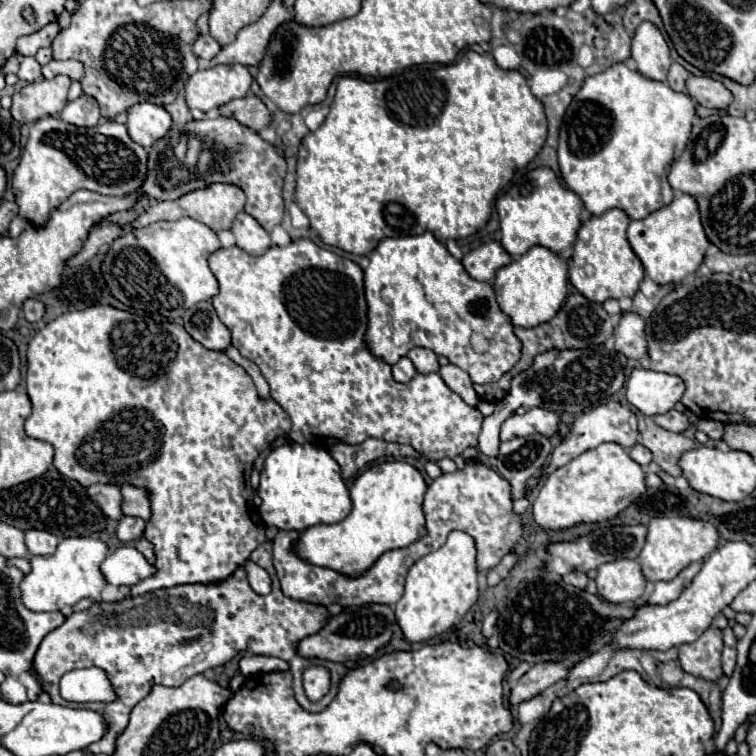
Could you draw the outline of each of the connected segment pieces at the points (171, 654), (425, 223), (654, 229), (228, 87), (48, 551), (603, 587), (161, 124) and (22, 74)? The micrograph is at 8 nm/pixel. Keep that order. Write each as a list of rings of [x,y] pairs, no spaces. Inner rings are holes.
[[[265,540],[259,544],[249,560],[263,566],[273,578],[273,592],[259,596],[253,592],[247,580],[247,572],[239,566],[229,578],[213,584],[181,584],[173,588],[153,590],[153,610],[151,610],[151,592],[125,598],[119,602],[93,602],[85,612],[73,612],[67,616],[65,624],[43,638],[33,668],[43,684],[43,690],[51,696],[55,704],[69,706],[67,700],[59,696],[59,680],[65,672],[73,668],[91,668],[101,666],[111,684],[115,686],[117,700],[109,704],[83,704],[81,708],[97,710],[103,718],[111,718],[111,734],[91,746],[93,754],[113,754],[115,740],[127,728],[129,714],[137,702],[141,702],[155,684],[163,686],[181,686],[187,678],[205,672],[215,666],[223,666],[239,652],[251,652],[261,656],[277,656],[289,662],[293,674],[295,700],[307,712],[321,712],[337,696],[339,682],[347,672],[345,664],[303,658],[297,654],[297,646],[303,638],[317,634],[331,618],[325,606],[301,602],[287,598],[279,588],[279,578],[271,562],[273,542]],[[309,666],[327,666],[333,674],[333,686],[329,694],[319,702],[309,702],[303,694],[301,674]]]
[[[469,50],[455,64],[413,66],[413,68],[405,68],[399,74],[393,74],[389,78],[375,80],[375,82],[367,82],[367,80],[355,78],[355,76],[341,76],[337,80],[337,92],[335,92],[335,98],[333,98],[333,104],[329,108],[325,122],[315,132],[309,132],[301,140],[299,154],[297,154],[295,202],[307,214],[311,228],[319,234],[319,238],[325,244],[337,246],[345,252],[359,254],[359,256],[367,256],[371,250],[375,250],[375,246],[383,238],[411,236],[411,234],[421,234],[425,230],[433,232],[435,238],[439,238],[439,242],[445,242],[449,238],[453,238],[453,240],[467,238],[487,224],[495,198],[502,192],[507,182],[511,181],[515,170],[527,166],[529,160],[541,150],[545,138],[547,138],[547,120],[543,114],[543,104],[531,94],[527,80],[517,70],[499,68],[495,64],[493,56],[489,56],[489,54],[477,54],[477,52]]]
[[[677,194],[669,206],[655,210],[641,220],[631,220],[627,228],[627,238],[633,252],[643,262],[645,272],[657,284],[679,284],[685,276],[693,274],[703,262],[705,250],[709,246],[697,202],[689,194]]]
[[[243,64],[197,70],[185,86],[187,106],[209,112],[229,100],[245,98],[249,94],[251,80],[253,78]]]
[[[27,530],[25,532],[25,544],[31,556],[51,556],[59,544],[57,536],[45,532],[45,530]]]
[[[615,560],[597,568],[597,590],[601,598],[613,604],[631,604],[645,592],[647,580],[643,578],[637,560]]]
[[[141,102],[129,108],[127,118],[129,136],[143,148],[149,150],[159,138],[163,138],[169,132],[169,128],[171,128],[171,114],[163,106]]]
[[[23,58],[21,62],[21,68],[17,72],[17,76],[23,80],[23,82],[35,82],[35,80],[41,80],[41,66],[35,58]]]

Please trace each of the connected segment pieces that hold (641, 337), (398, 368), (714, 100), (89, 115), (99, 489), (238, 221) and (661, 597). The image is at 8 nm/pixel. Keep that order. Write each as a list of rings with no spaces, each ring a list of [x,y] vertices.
[[[623,312],[615,326],[615,350],[627,358],[641,360],[647,356],[645,340],[645,322],[635,312]]]
[[[407,356],[401,358],[397,364],[393,364],[393,378],[397,382],[409,382],[415,374],[417,374],[417,370],[415,370],[413,362]]]
[[[689,76],[687,94],[691,94],[705,108],[727,108],[733,102],[733,94],[723,82],[709,76]]]
[[[79,96],[77,100],[71,100],[61,112],[61,120],[75,126],[95,126],[99,118],[99,104],[93,96]]]
[[[93,484],[87,488],[87,494],[91,500],[99,502],[99,506],[107,514],[107,518],[111,518],[111,520],[123,518],[123,512],[121,512],[123,496],[121,496],[119,486],[115,486],[115,484]]]
[[[239,212],[235,216],[235,222],[233,222],[231,230],[237,238],[237,246],[251,256],[261,256],[271,246],[269,232],[247,212]]]
[[[693,562],[689,564],[687,568],[683,568],[677,578],[669,580],[669,582],[655,582],[655,590],[653,594],[647,598],[647,600],[641,600],[641,602],[655,602],[655,604],[663,604],[663,602],[671,602],[675,600],[689,584],[691,584],[691,578],[695,578],[695,574],[699,572],[701,564],[699,562]]]

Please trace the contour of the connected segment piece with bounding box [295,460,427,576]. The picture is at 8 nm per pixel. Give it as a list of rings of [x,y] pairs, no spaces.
[[[393,460],[367,468],[351,486],[351,514],[337,524],[315,524],[307,528],[295,544],[295,554],[303,560],[337,570],[347,576],[359,576],[387,550],[407,548],[425,536],[423,494],[427,482],[409,462]]]

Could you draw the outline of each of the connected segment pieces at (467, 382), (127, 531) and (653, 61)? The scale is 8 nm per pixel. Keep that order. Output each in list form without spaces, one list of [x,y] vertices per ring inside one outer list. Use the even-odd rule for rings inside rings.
[[[447,364],[447,366],[441,366],[439,368],[439,376],[443,378],[443,382],[453,390],[457,392],[469,406],[477,406],[479,402],[479,396],[475,394],[473,390],[473,382],[469,378],[467,372],[463,372],[459,366],[455,364]]]
[[[125,516],[121,522],[119,522],[119,528],[117,528],[117,536],[121,542],[131,542],[131,540],[137,540],[141,538],[145,532],[145,520],[143,518],[135,518],[135,516]]]
[[[641,22],[633,36],[631,58],[637,62],[637,70],[663,82],[671,66],[671,50],[665,36],[653,22]]]

